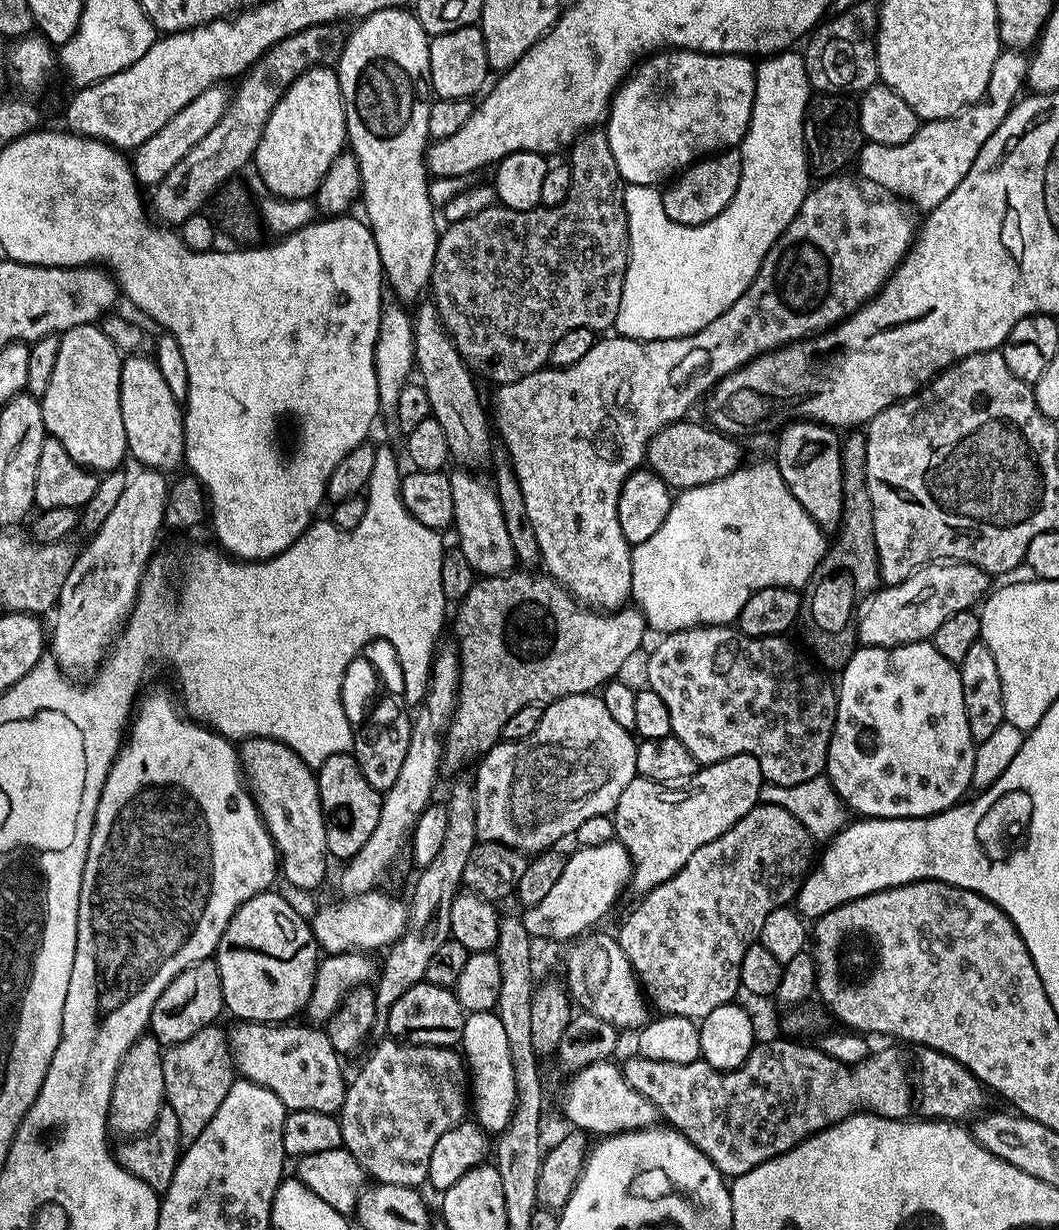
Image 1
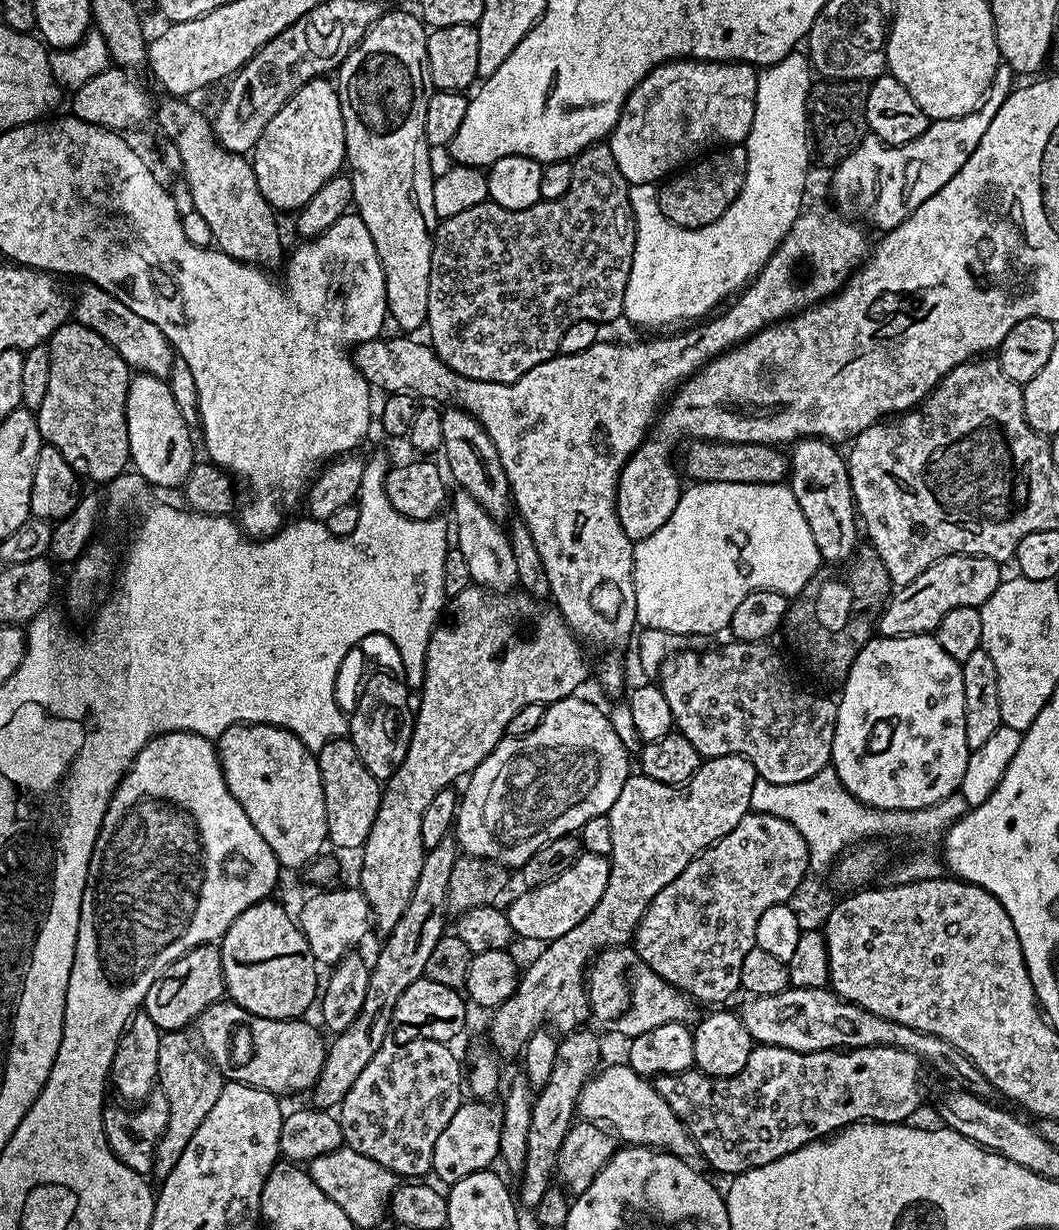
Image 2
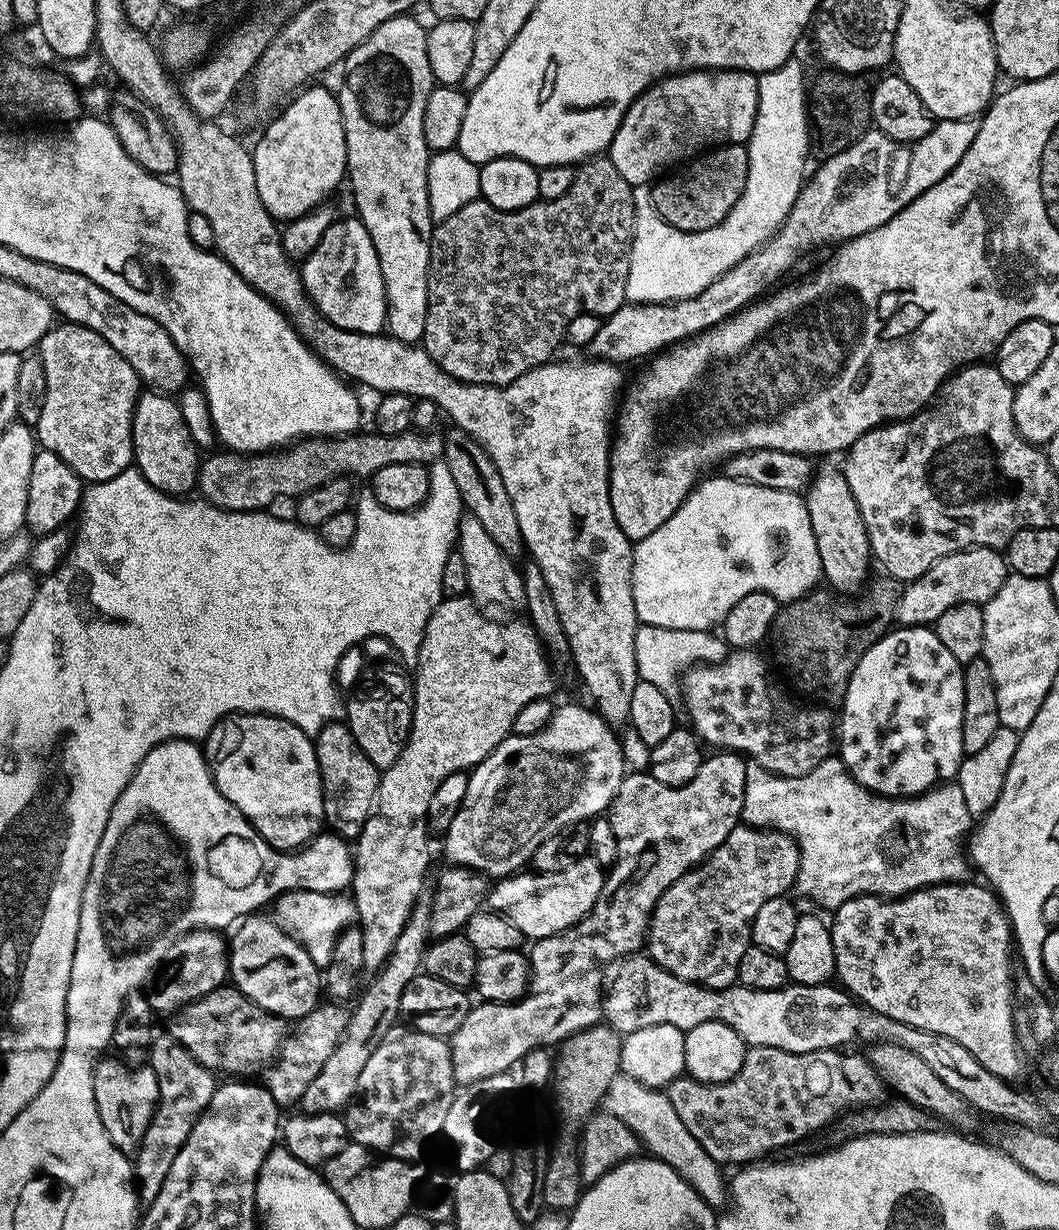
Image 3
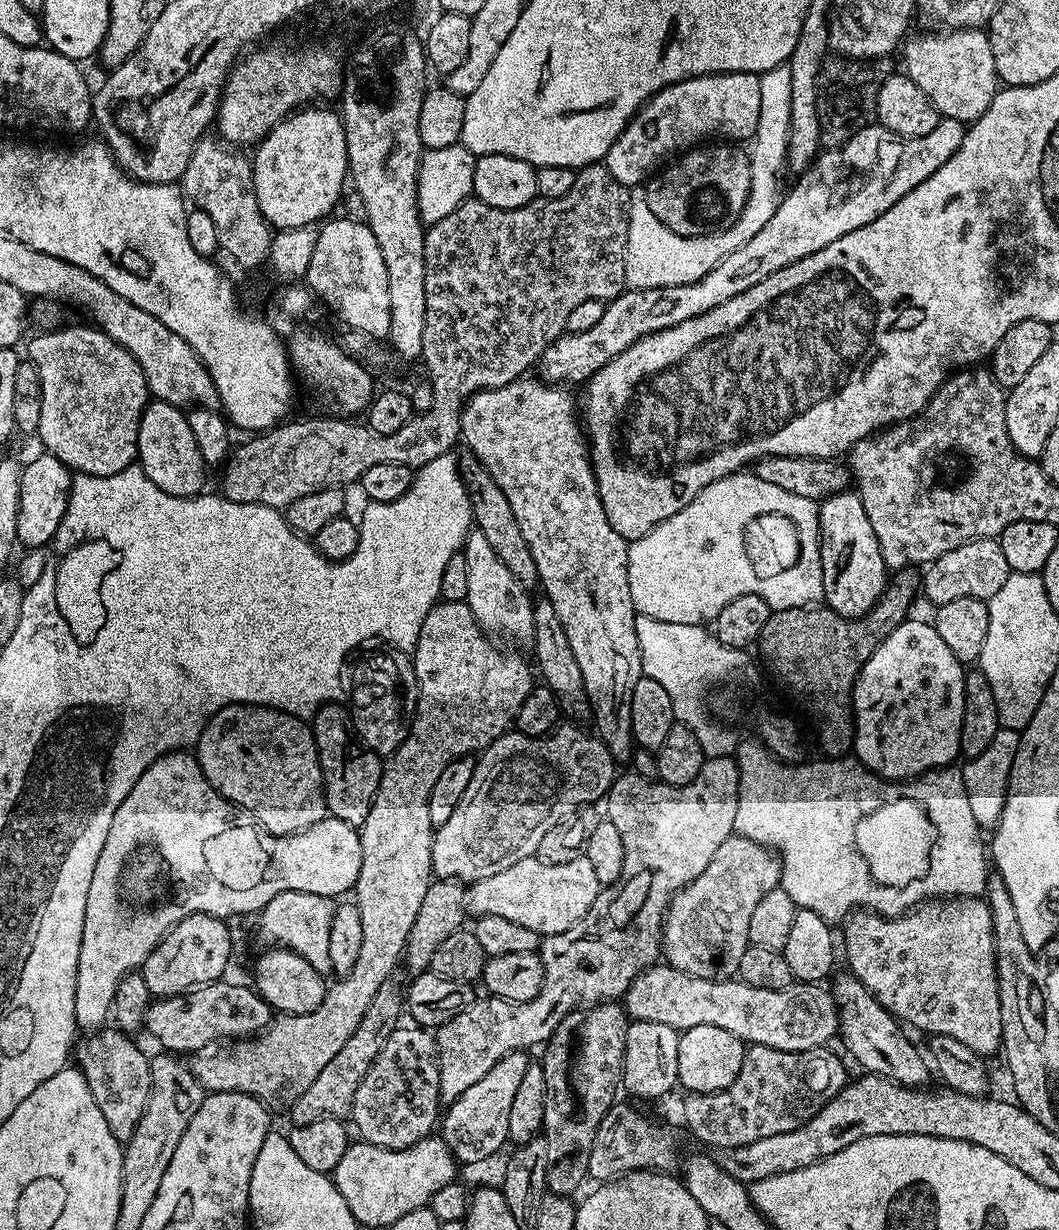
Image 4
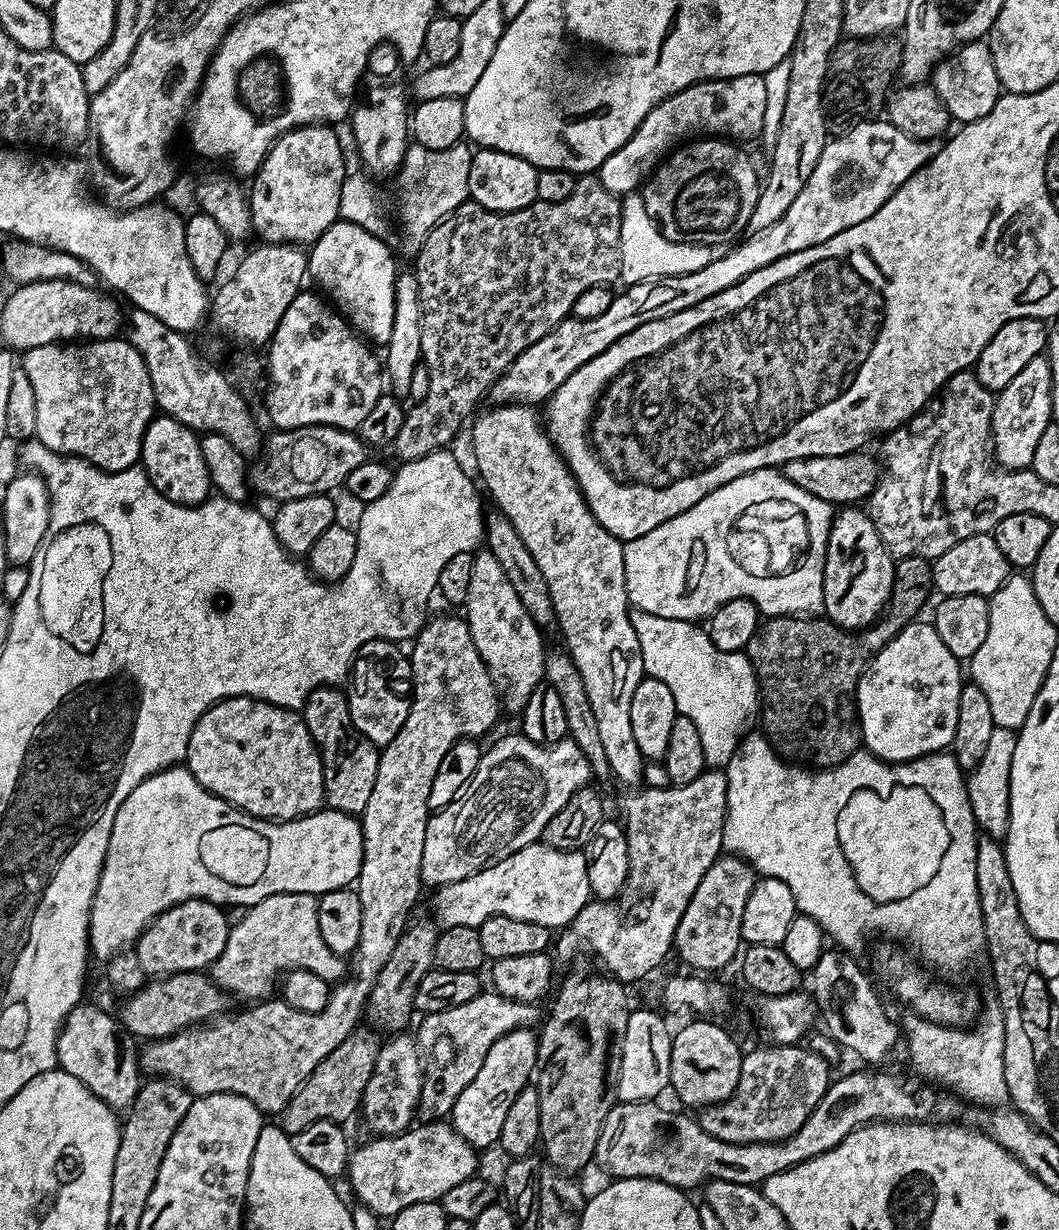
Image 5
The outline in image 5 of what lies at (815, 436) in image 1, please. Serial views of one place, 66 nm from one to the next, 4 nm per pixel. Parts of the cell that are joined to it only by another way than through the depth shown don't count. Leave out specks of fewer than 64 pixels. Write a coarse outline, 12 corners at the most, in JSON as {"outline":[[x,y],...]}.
{"outline":[[860,506],[832,517],[823,615],[867,630],[896,560]]}

